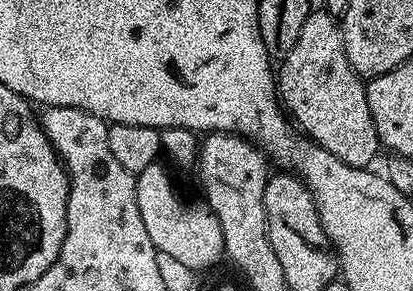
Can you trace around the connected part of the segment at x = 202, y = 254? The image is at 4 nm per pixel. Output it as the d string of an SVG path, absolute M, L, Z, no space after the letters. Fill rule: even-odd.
M155 161L148 169L137 172L136 205L140 205L140 217L144 220L144 229L148 229L148 237L152 237L152 245L159 252L169 253L176 261L188 265L195 273L202 273L219 258L223 258L226 246L224 233L220 229L220 221L216 221L216 213L206 206L205 202L185 203L178 196L170 175Z

